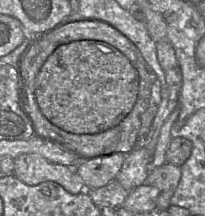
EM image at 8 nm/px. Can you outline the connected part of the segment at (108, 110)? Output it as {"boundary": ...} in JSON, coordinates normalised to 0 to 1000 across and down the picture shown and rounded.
{"boundary":[[[463,185],[288,213],[176,366],[205,523],[278,588],[366,620],[493,616],[576,579],[644,509],[673,421],[673,343],[624,269],[546,208]]]}

